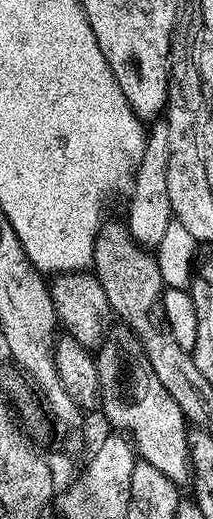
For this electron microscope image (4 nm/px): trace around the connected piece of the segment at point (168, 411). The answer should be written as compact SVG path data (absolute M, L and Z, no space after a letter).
M144 376L144 380L140 380L140 388L144 388L144 392L140 392L140 404L132 404L132 408L120 408L120 404L107 404L102 409L102 415L116 427L113 429L123 430L131 437L141 461L158 466L158 470L162 470L166 478L170 478L178 486L184 486L184 483L187 480L189 483L190 480L189 425L178 402L174 402L174 398L168 393L166 386L162 386L162 382L148 380L148 376Z

